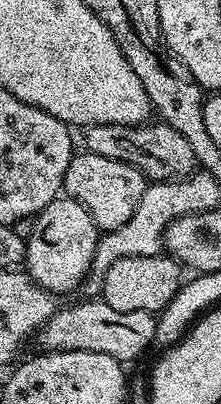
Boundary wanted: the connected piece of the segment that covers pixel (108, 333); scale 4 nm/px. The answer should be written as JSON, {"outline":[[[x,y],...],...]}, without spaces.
{"outline":[[[103,301],[96,303],[78,303],[74,307],[66,307],[62,311],[55,310],[53,315],[38,332],[38,340],[45,352],[50,351],[89,351],[90,353],[106,353],[106,357],[114,357],[121,365],[128,365],[147,347],[153,346],[157,316],[151,311],[135,311],[134,313],[118,313],[118,309],[110,309]]]}

